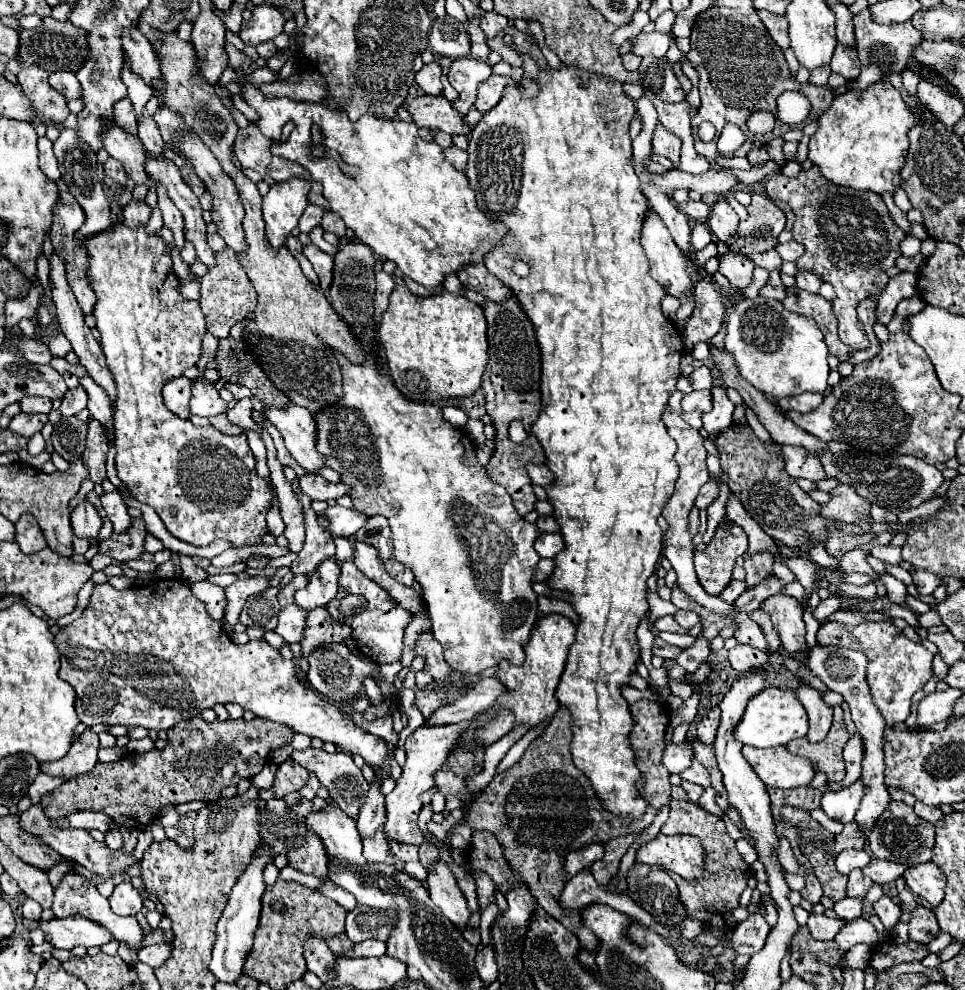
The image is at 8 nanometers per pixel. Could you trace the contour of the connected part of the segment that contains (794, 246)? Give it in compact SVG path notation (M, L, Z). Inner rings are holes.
M791 240L791 242L787 242L787 244L777 244L775 250L777 250L779 256L783 258L783 262L795 262L795 260L805 252L803 244L799 244L799 242L795 242L795 240Z

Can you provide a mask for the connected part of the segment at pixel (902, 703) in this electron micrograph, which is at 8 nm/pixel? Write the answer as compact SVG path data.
M889 620L863 622L859 626L851 626L845 622L827 622L821 624L821 628L817 630L817 642L821 646L845 646L867 656L867 684L871 688L873 704L883 714L887 728L891 728L893 722L901 722L909 716L913 694L921 690L933 674L933 654L921 642L907 640L903 632Z

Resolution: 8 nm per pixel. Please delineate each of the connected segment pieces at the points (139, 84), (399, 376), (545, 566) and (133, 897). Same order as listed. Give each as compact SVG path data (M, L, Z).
M123 66L121 78L123 78L123 84L125 84L127 90L129 90L129 96L127 96L127 98L131 100L135 112L141 114L141 112L143 112L143 106L145 106L147 100L151 98L151 92L153 92L153 90L151 90L147 84L143 84L143 80L141 80L137 74L133 74L127 66Z
M395 286L379 326L379 342L385 350L389 376L397 390L407 400L419 404L431 404L439 398L471 396L479 390L489 360L483 308L465 296L447 290L419 298L405 286Z
M539 560L535 566L535 582L545 582L553 572L553 560Z
M129 880L115 886L109 902L111 902L111 910L119 916L135 916L143 908L143 900L137 888Z

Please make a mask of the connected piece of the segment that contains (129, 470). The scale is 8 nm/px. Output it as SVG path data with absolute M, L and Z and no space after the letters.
M119 224L113 232L101 232L101 234L95 234L93 238L89 238L87 240L87 250L89 250L89 280L91 280L93 292L97 294L97 304L95 304L93 316L97 320L97 330L101 332L101 348L103 348L103 354L107 358L107 366L109 366L113 378L115 378L115 384L117 384L117 400L113 404L113 420L115 420L115 448L117 448L115 464L117 464L117 476L119 476L119 480L127 486L127 490L131 492L133 498L137 498L143 504L153 506L155 512L159 514L159 518L165 522L167 530L175 538L179 538L179 540L183 540L187 544L207 546L215 538L231 540L233 546L259 544L261 542L261 536L267 534L265 516L267 516L267 510L271 506L269 504L271 502L271 492L269 492L269 480L267 478L259 478L257 472L255 472L255 460L253 460L251 448L247 444L247 436L245 434L241 434L241 436L225 436L225 434L217 432L213 426L207 426L207 428L193 426L191 420L183 420L183 418L175 416L173 412L169 412L169 408L161 400L161 388L169 380L181 376L185 368L191 368L191 366L197 364L197 360L201 356L201 340L203 340L203 334L205 334L205 316L203 316L199 304L197 302L191 302L191 300L185 300L179 294L179 278L175 276L175 272L171 268L173 262L167 256L167 248L165 248L163 240L157 234L155 236L147 236L145 234L145 228L131 230L125 224Z

